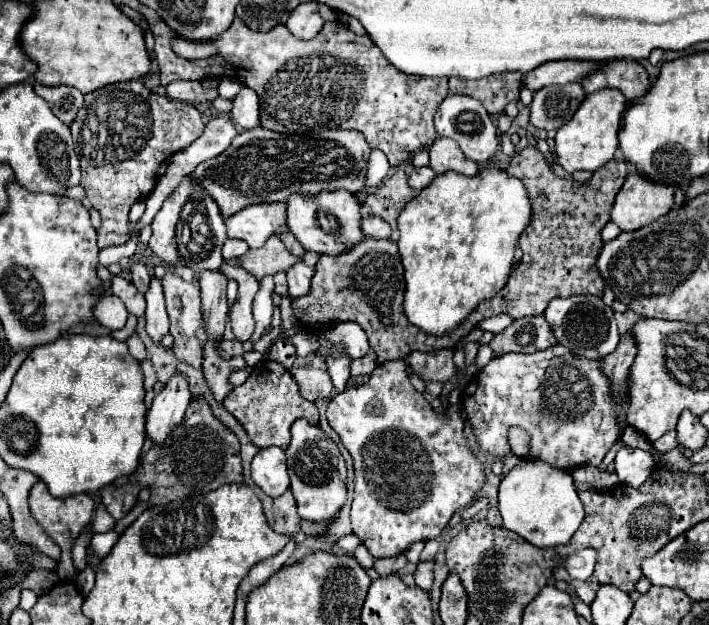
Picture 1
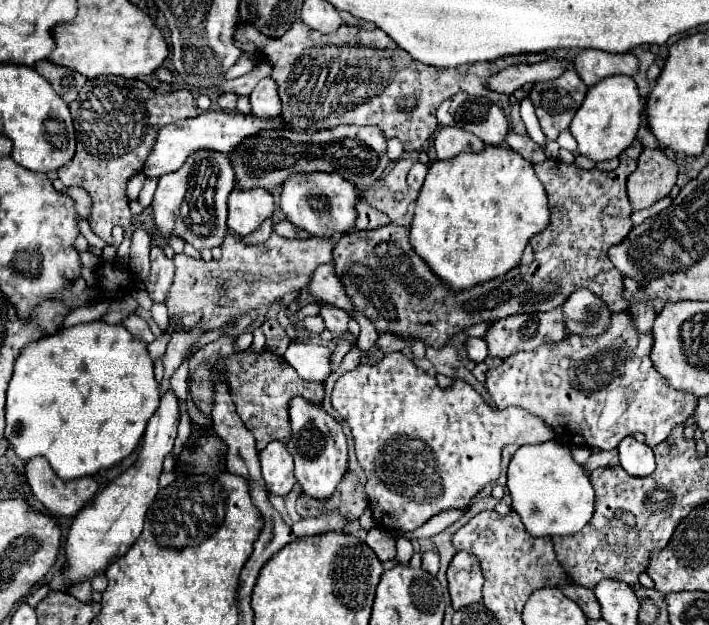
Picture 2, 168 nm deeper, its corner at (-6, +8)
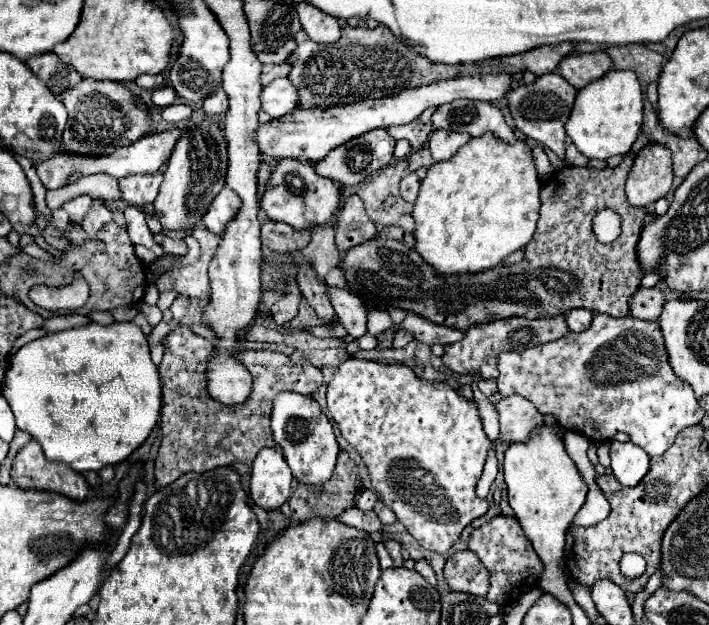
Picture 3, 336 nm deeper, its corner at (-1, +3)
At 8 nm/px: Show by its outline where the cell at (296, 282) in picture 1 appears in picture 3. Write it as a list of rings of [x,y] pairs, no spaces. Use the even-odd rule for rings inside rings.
[[[326,285],[326,295],[338,315],[338,323],[344,325],[348,335],[352,335],[354,339],[362,337],[366,333],[366,309],[360,299],[348,289],[330,285]]]

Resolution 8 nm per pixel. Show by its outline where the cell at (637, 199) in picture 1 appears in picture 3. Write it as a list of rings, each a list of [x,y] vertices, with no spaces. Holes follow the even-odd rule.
[[[648,143],[636,155],[634,167],[626,179],[626,197],[630,205],[646,207],[666,197],[672,187],[670,149],[658,143]]]

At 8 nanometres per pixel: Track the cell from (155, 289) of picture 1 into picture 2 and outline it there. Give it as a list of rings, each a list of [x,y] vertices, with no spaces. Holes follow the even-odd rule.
[[[151,242],[151,272],[149,278],[145,280],[145,290],[149,292],[153,302],[165,302],[167,290],[173,284],[173,258],[167,258],[163,248],[155,246],[155,242]]]

